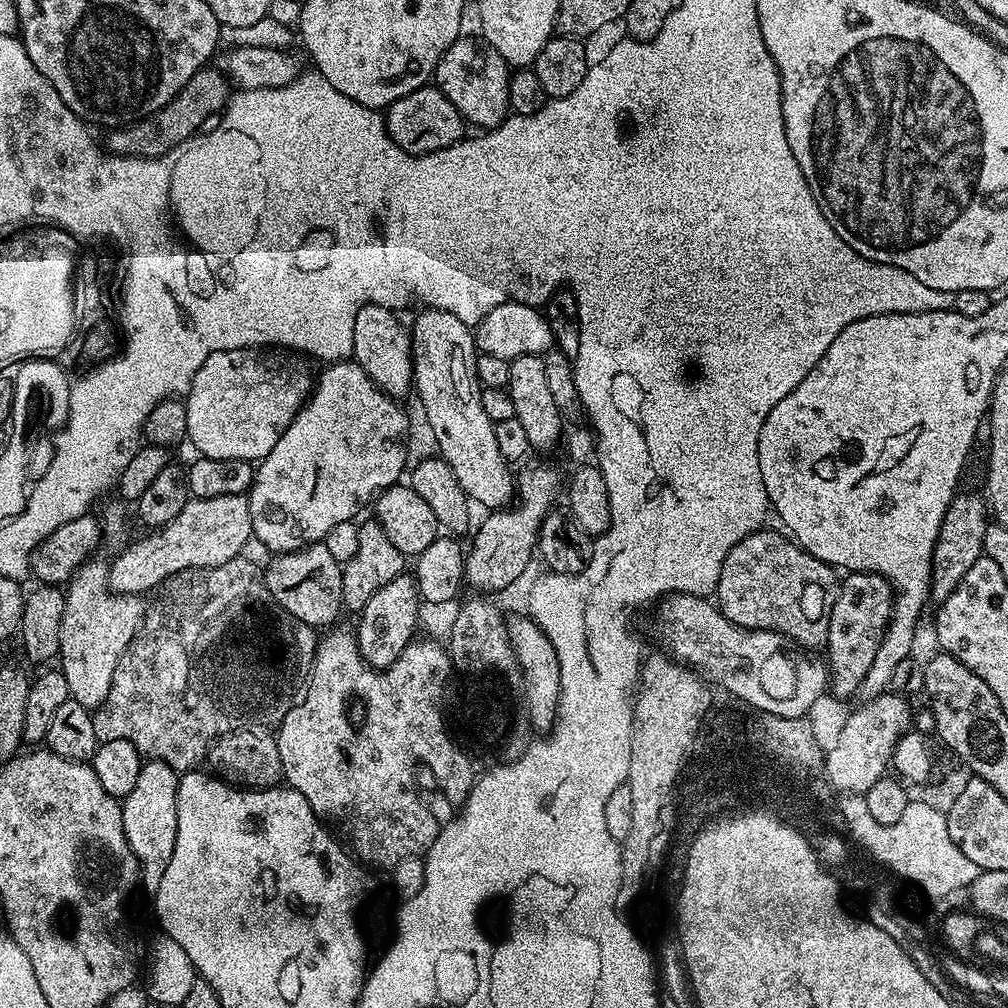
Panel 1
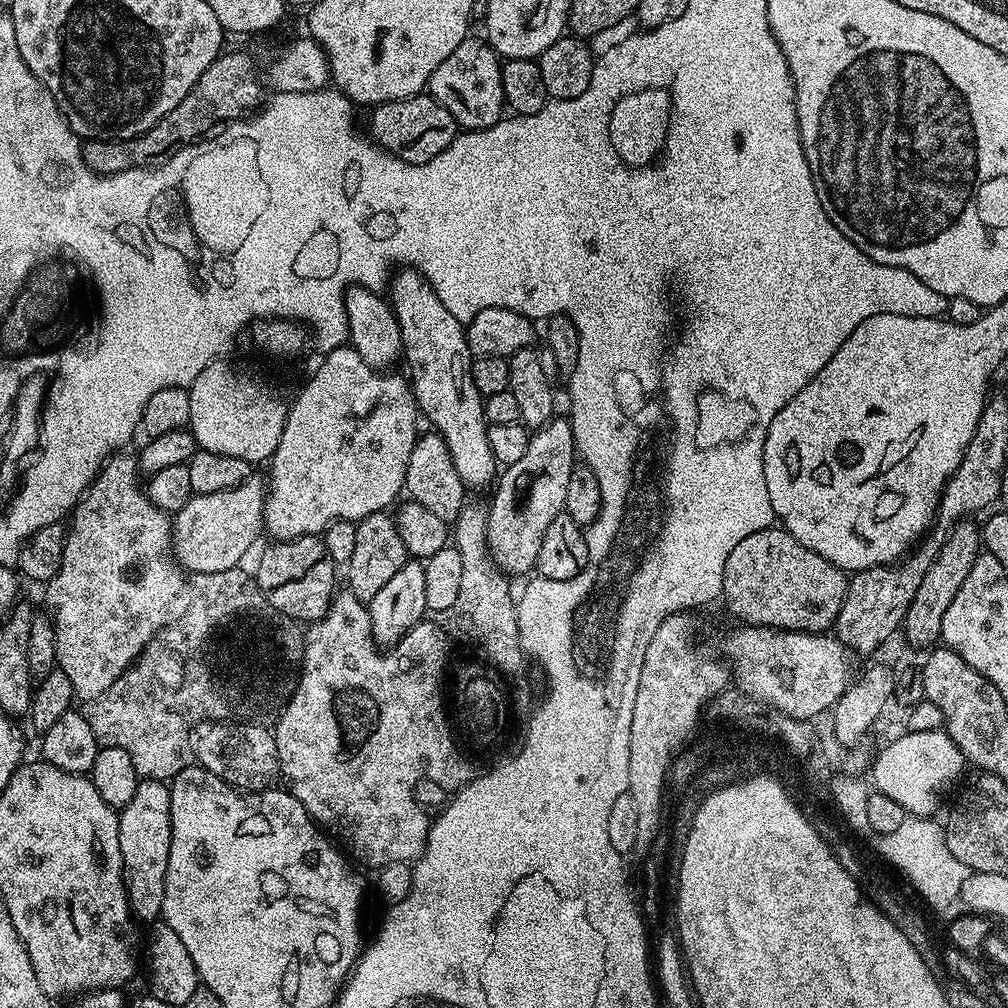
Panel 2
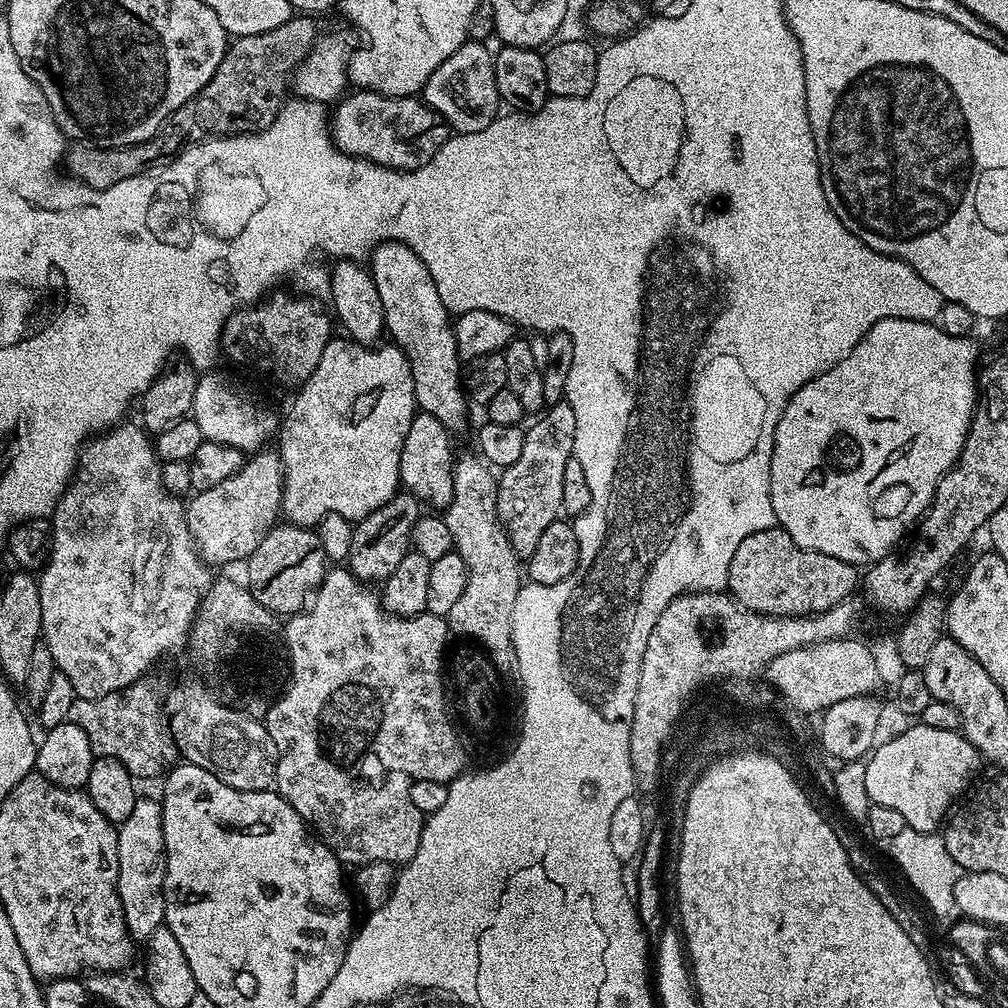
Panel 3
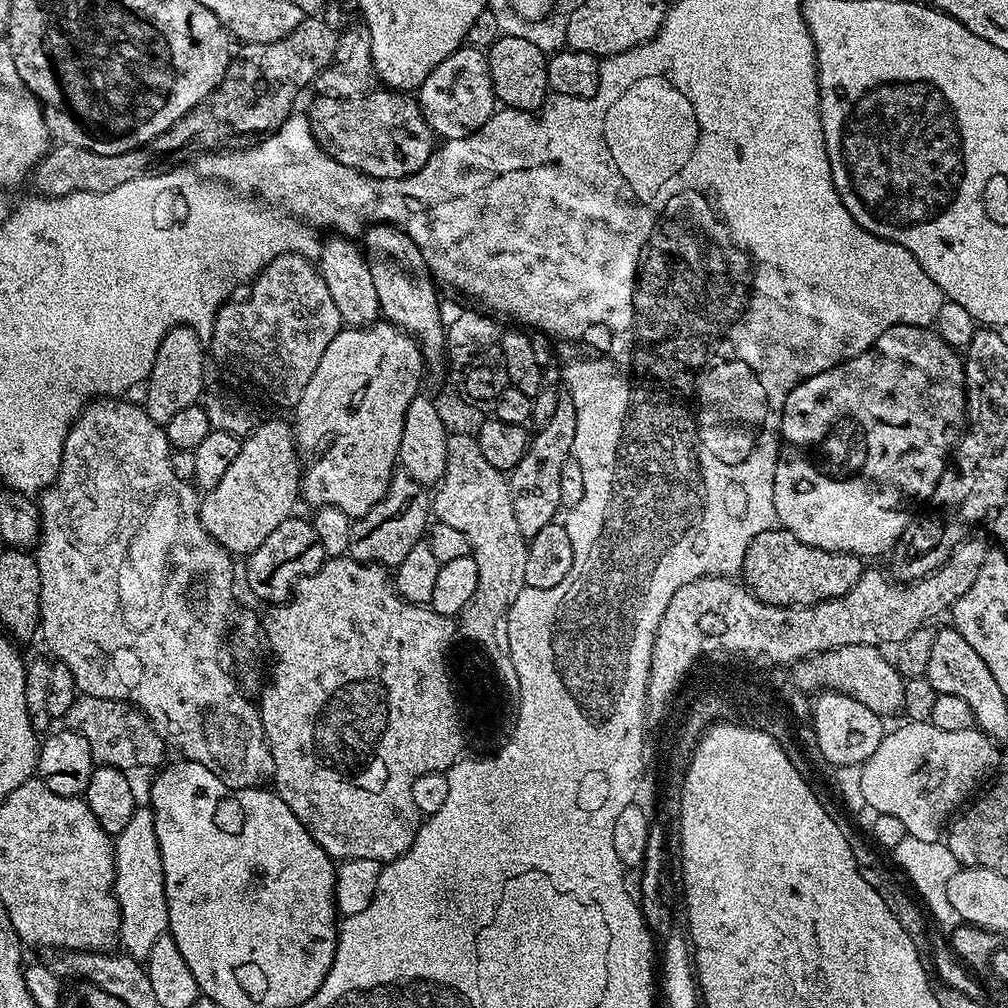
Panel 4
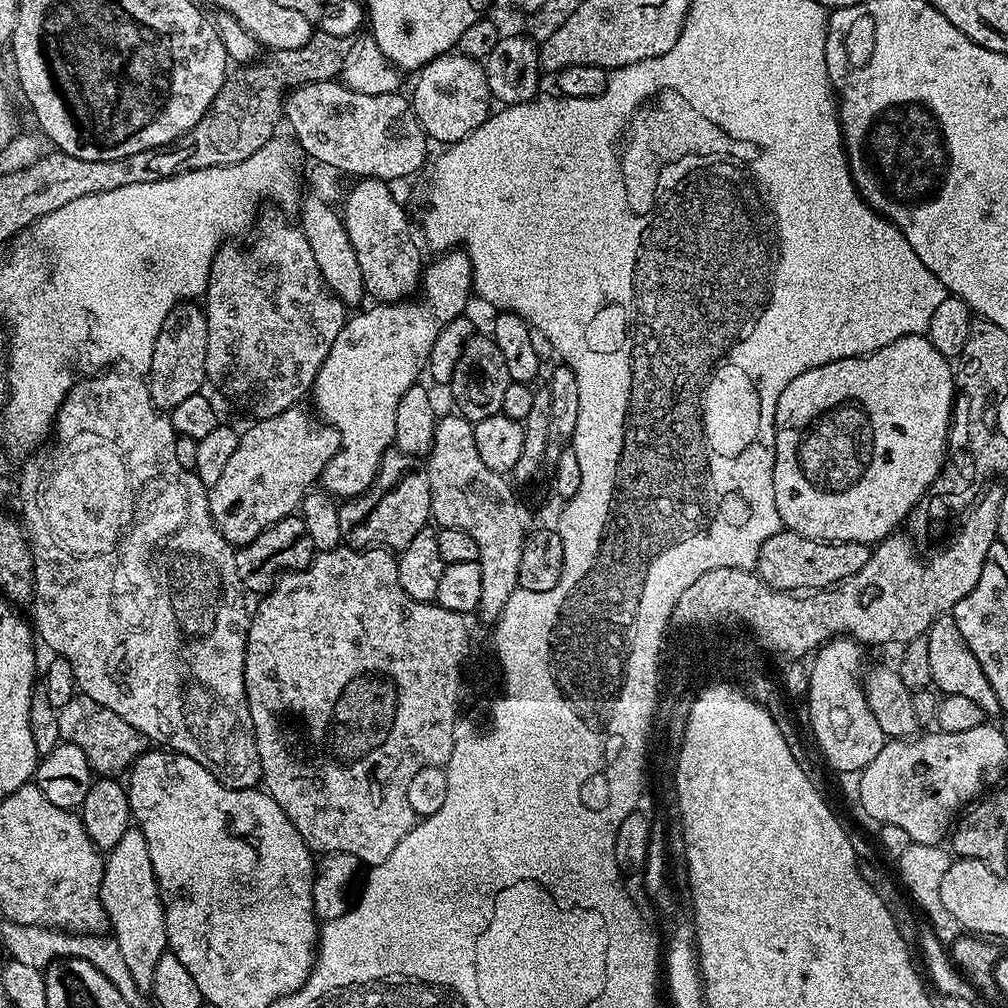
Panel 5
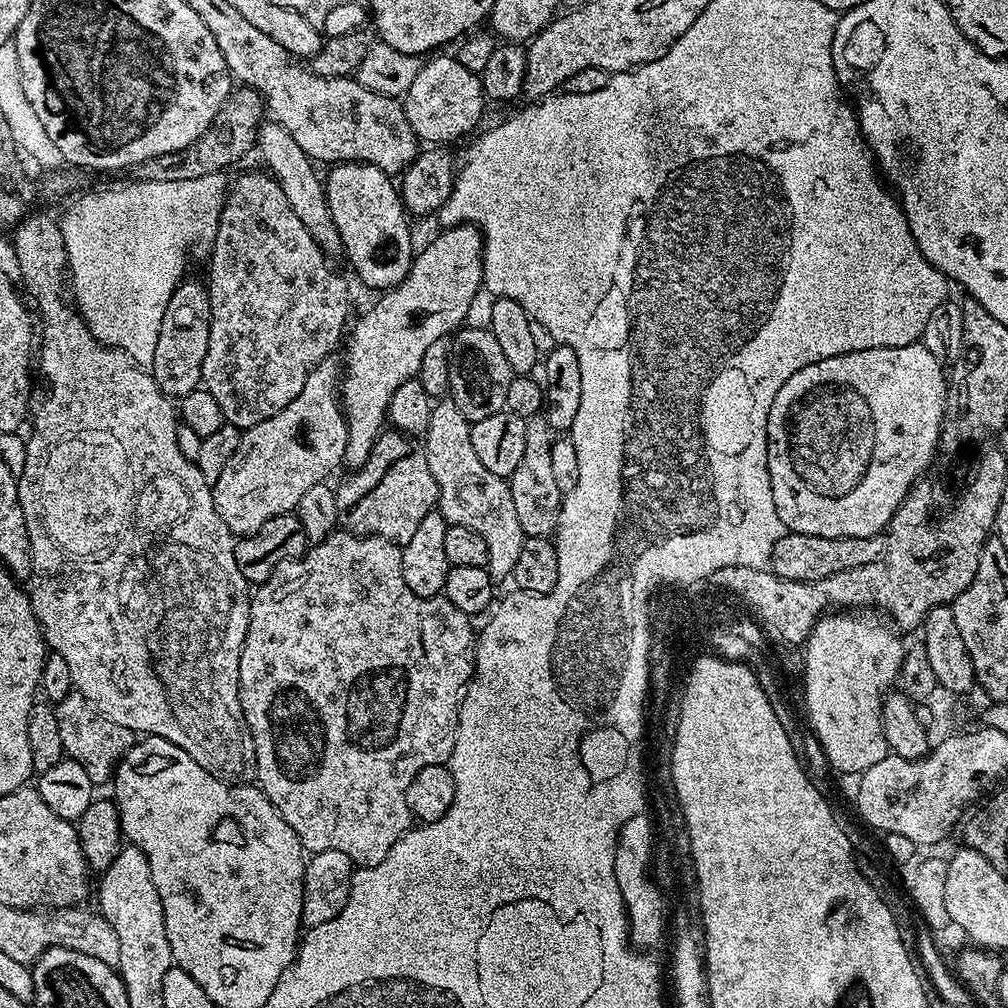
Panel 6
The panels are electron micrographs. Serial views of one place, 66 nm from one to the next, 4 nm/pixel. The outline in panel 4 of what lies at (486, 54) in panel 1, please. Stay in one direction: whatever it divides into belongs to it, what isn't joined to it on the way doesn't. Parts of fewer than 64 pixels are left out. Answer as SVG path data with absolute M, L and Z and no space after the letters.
M461 46L446 62L438 62L418 89L420 109L441 141L466 138L477 132L498 110L487 55L479 48Z

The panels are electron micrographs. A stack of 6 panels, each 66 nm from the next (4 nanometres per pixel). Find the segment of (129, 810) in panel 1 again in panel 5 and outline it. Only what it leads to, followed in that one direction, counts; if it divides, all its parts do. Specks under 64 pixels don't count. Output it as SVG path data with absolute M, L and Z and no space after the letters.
M133 826L126 834L122 834L122 842L118 846L107 849L104 861L104 873L100 883L100 901L108 915L111 935L118 942L118 950L122 950L122 959L142 990L151 989L154 982L154 970L158 960L169 951L166 934L166 918L164 903L160 897L160 887L154 874L154 866L150 862L150 846L146 846L146 838L140 829Z

